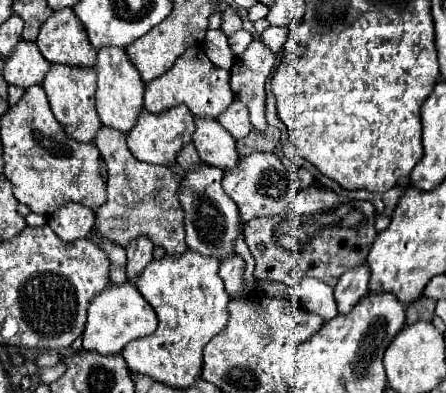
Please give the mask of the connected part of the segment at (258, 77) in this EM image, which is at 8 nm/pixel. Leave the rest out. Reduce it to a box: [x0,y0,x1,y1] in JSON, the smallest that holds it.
[230,41,274,129]

